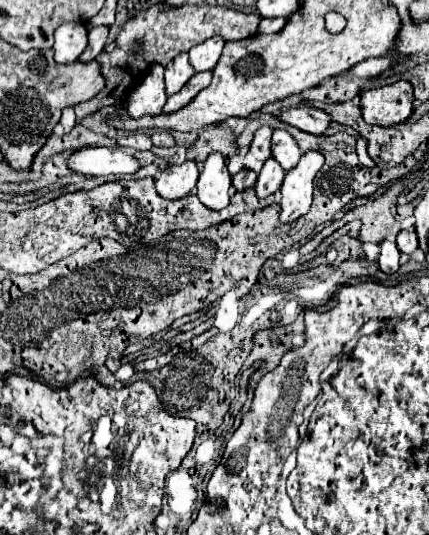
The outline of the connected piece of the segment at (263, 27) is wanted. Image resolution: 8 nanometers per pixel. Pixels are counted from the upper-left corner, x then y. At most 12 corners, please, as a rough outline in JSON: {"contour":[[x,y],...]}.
{"contour":[[285,18],[261,20],[259,34],[273,34],[285,26]]}

